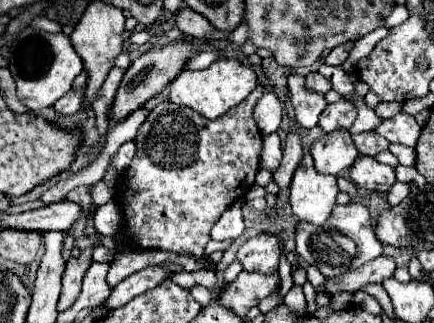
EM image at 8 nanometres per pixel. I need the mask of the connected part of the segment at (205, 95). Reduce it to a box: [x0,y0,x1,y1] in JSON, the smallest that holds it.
[170,58,258,120]

